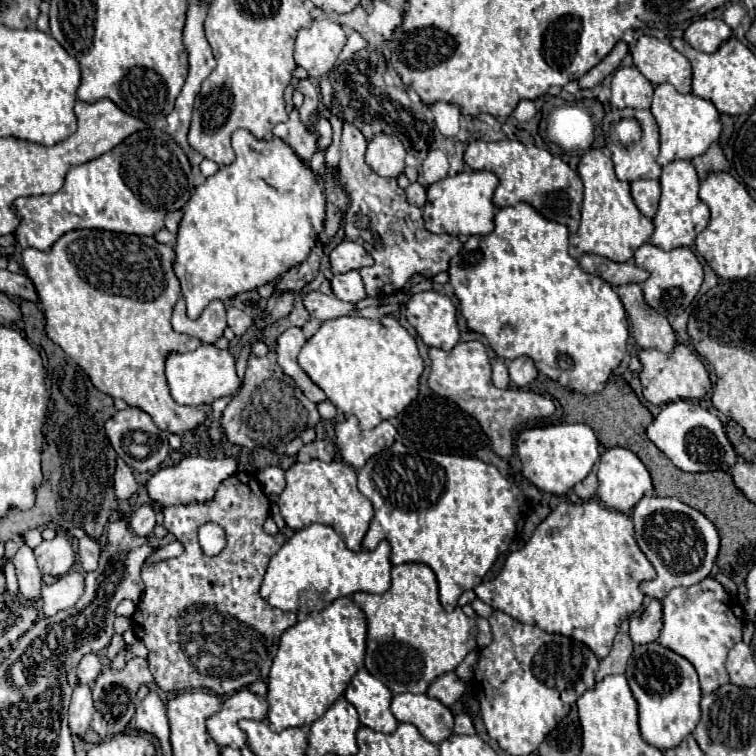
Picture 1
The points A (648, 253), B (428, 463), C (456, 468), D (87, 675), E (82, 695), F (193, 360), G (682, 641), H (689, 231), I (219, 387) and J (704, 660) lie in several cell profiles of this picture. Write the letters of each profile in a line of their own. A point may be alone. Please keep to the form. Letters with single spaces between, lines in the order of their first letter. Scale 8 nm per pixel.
A
B C
D
E
F I
G J
H

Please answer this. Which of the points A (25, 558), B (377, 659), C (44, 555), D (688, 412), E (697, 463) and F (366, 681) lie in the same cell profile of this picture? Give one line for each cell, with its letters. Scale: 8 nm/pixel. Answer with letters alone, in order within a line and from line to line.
A
B
C
D E
F

